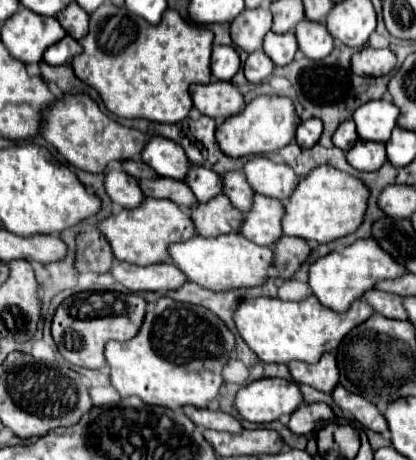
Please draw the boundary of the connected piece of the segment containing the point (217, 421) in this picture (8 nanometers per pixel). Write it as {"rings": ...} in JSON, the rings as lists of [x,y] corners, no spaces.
{"rings":[[[192,405],[182,407],[182,411],[186,417],[192,419],[192,423],[196,427],[202,427],[202,429],[218,429],[218,431],[228,431],[228,433],[240,433],[242,431],[240,423],[228,413],[208,411],[202,407],[192,407]]]}

